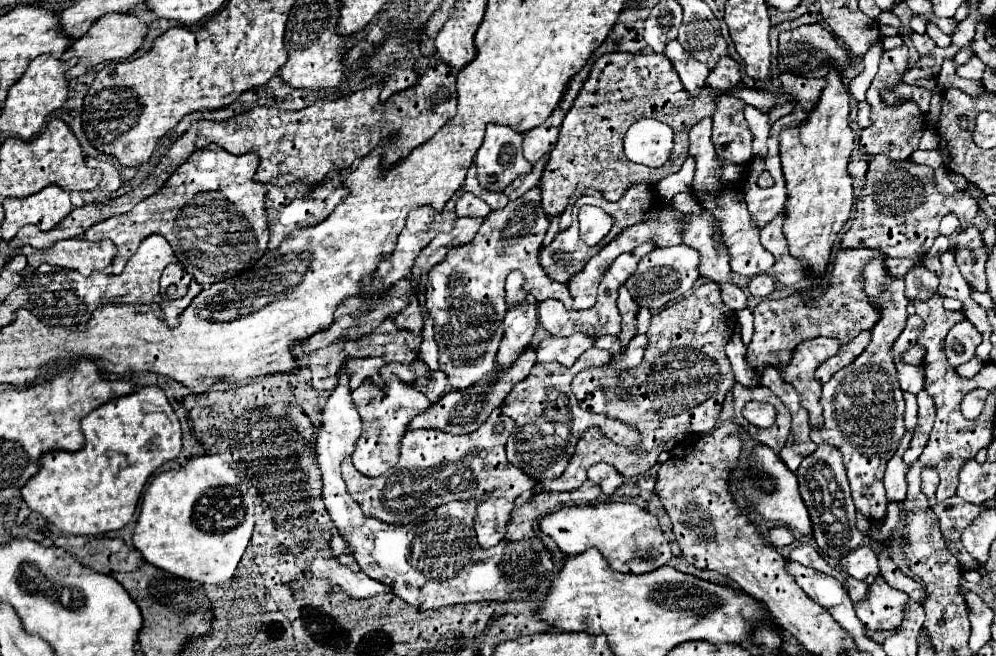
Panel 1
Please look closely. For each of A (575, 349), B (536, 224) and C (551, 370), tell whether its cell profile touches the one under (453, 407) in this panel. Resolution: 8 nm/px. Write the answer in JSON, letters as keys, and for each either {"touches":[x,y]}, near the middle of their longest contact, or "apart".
{"A":{"touches":[536,356]},"B":{"touches":[479,381]},"C":{"touches":[516,384]}}

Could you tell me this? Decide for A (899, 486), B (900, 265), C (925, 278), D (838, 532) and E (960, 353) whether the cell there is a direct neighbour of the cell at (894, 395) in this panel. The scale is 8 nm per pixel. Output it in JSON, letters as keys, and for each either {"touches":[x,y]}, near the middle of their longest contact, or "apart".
{"A":{"touches":[885,467]},"B":{"touches":[888,271]},"C":{"touches":[904,291]},"D":{"touches":[844,468]},"E":"apart"}

